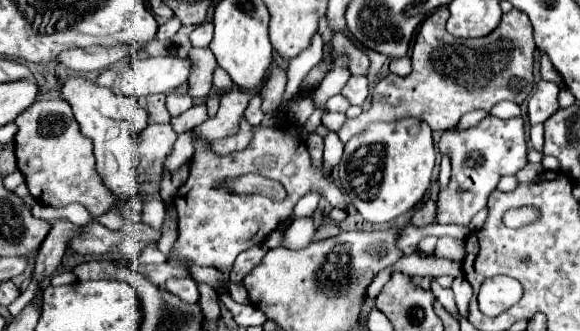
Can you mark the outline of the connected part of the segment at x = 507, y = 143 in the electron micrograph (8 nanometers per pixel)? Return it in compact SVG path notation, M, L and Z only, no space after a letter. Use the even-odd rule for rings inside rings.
M487 115L477 125L457 131L447 129L439 139L439 151L451 159L451 183L439 193L439 223L455 223L467 227L477 211L487 205L487 197L495 191L503 175L515 175L527 163L527 145L523 119L497 119Z

